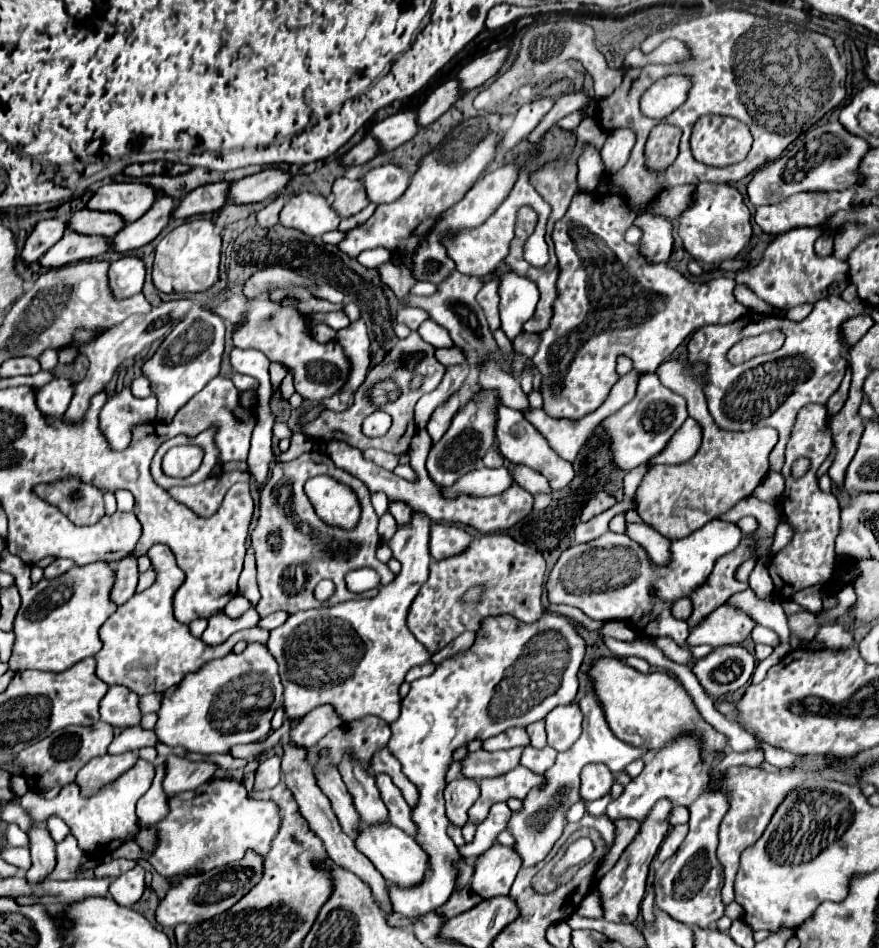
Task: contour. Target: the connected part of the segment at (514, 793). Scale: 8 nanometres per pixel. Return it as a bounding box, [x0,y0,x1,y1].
[468,766,546,826]

